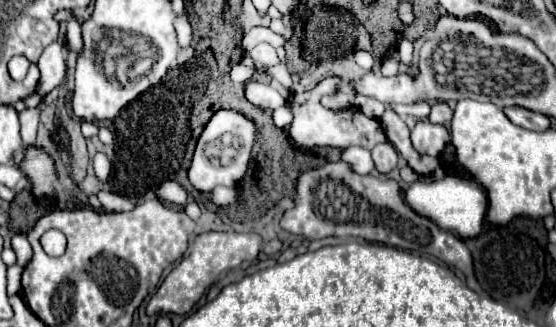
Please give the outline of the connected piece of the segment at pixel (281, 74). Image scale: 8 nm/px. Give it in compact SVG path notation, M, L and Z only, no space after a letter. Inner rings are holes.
M279 48L277 50L277 53L281 60L280 63L274 67L267 67L266 71L272 78L278 79L279 82L281 82L282 85L284 85L289 90L289 93L292 94L294 92L293 81L291 74L289 73L286 67L284 48Z

